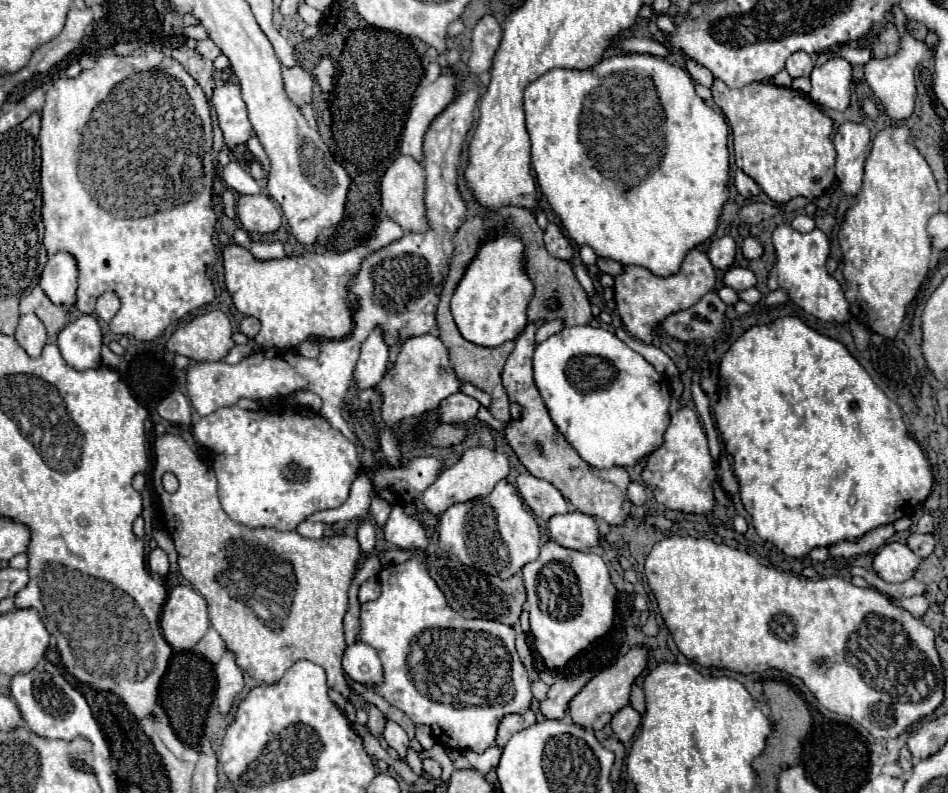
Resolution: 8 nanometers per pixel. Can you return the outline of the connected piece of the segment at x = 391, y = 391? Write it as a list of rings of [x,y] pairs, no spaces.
[[[422,334],[404,340],[394,366],[386,370],[384,378],[380,380],[380,384],[376,384],[374,390],[382,396],[380,416],[388,426],[392,426],[400,420],[418,418],[434,410],[440,400],[458,392],[460,384],[462,382],[454,376],[448,364],[448,352],[446,346],[440,342],[440,338],[434,334]]]

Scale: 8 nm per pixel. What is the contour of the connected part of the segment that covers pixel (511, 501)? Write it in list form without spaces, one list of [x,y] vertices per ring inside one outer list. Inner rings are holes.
[[[500,480],[492,494],[462,504],[450,506],[440,514],[440,546],[456,556],[462,564],[480,572],[500,576],[502,580],[514,576],[524,564],[538,558],[540,530],[526,508],[516,488],[506,480]]]

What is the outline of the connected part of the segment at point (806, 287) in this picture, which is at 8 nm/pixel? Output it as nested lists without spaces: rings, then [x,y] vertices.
[[[784,224],[774,230],[772,242],[776,248],[776,266],[768,276],[770,290],[776,290],[776,288],[788,290],[790,300],[796,306],[804,308],[808,314],[824,322],[848,322],[850,312],[848,312],[848,302],[844,298],[844,292],[840,284],[824,270],[826,258],[830,254],[826,234],[820,228],[814,228],[812,232],[802,234],[802,232],[796,232],[792,226]]]

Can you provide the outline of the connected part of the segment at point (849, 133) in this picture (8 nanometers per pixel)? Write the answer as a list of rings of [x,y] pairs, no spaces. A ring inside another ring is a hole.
[[[844,122],[834,134],[836,178],[846,194],[858,194],[862,188],[864,162],[870,148],[870,130],[864,124]]]

